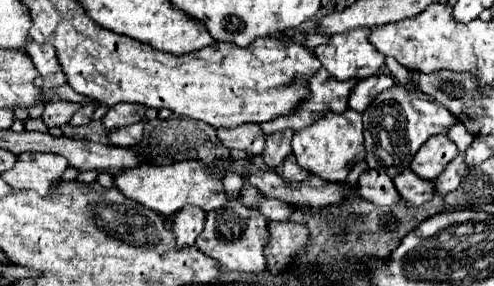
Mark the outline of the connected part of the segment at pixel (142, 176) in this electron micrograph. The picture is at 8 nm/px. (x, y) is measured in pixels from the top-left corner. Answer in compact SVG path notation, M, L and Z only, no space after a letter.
M183 160L167 166L143 164L137 168L121 170L119 174L113 176L113 182L115 188L127 194L127 198L143 204L145 208L155 210L161 216L173 216L185 204L199 206L201 210L209 212L219 206L225 206L229 200L223 190L223 174L209 174L207 170L203 170L203 166L205 166L203 162L195 162L195 160Z

